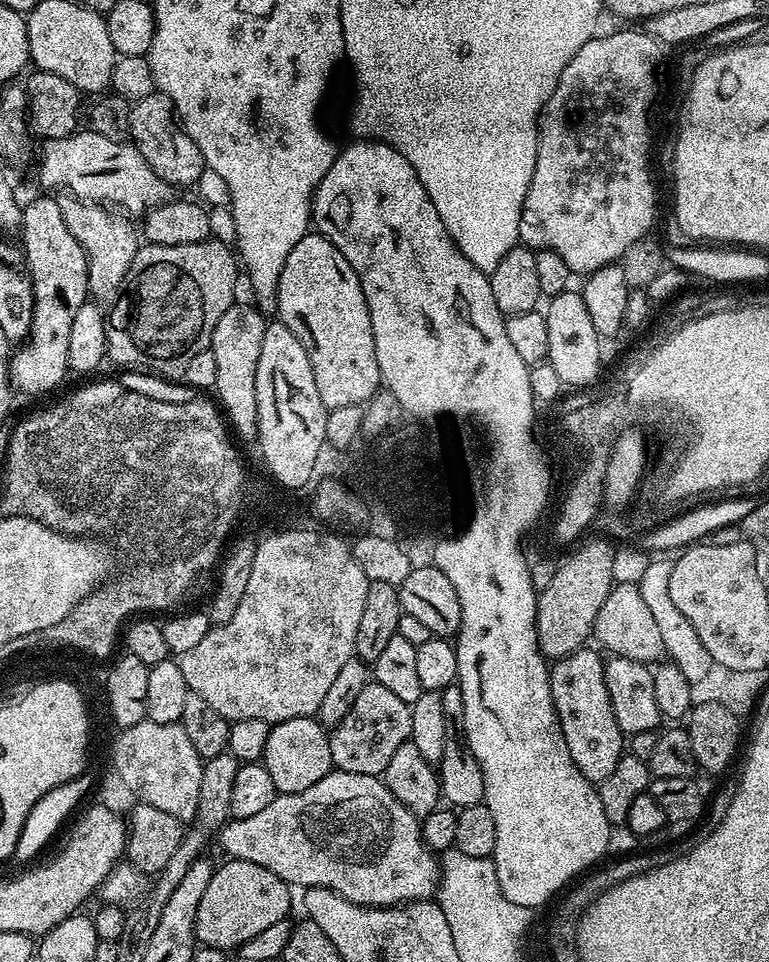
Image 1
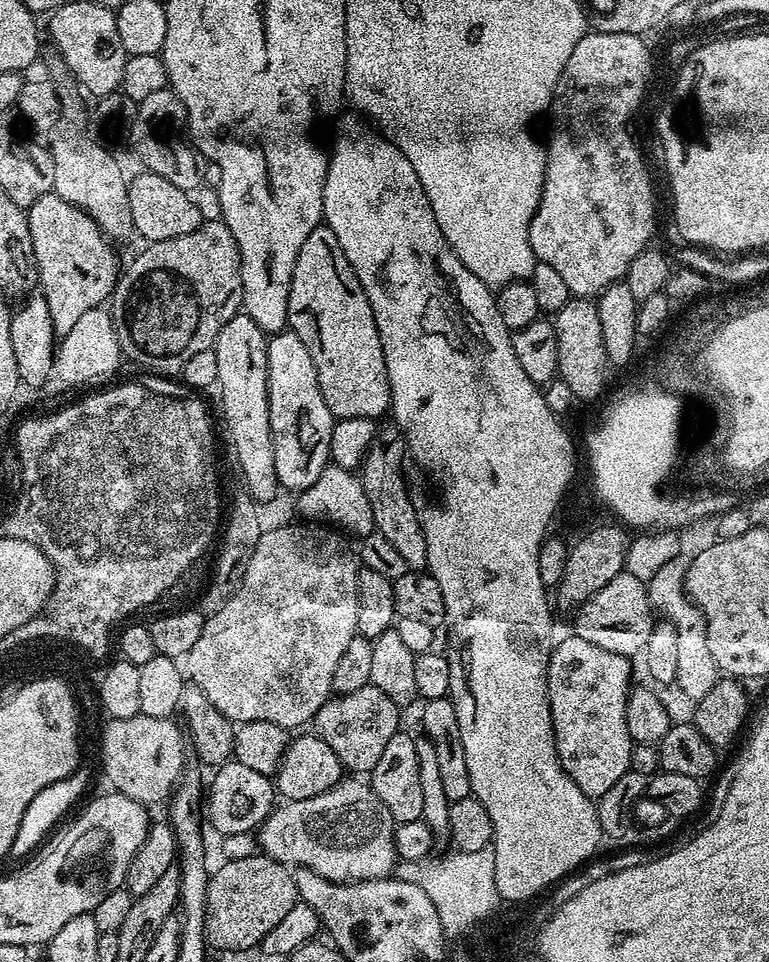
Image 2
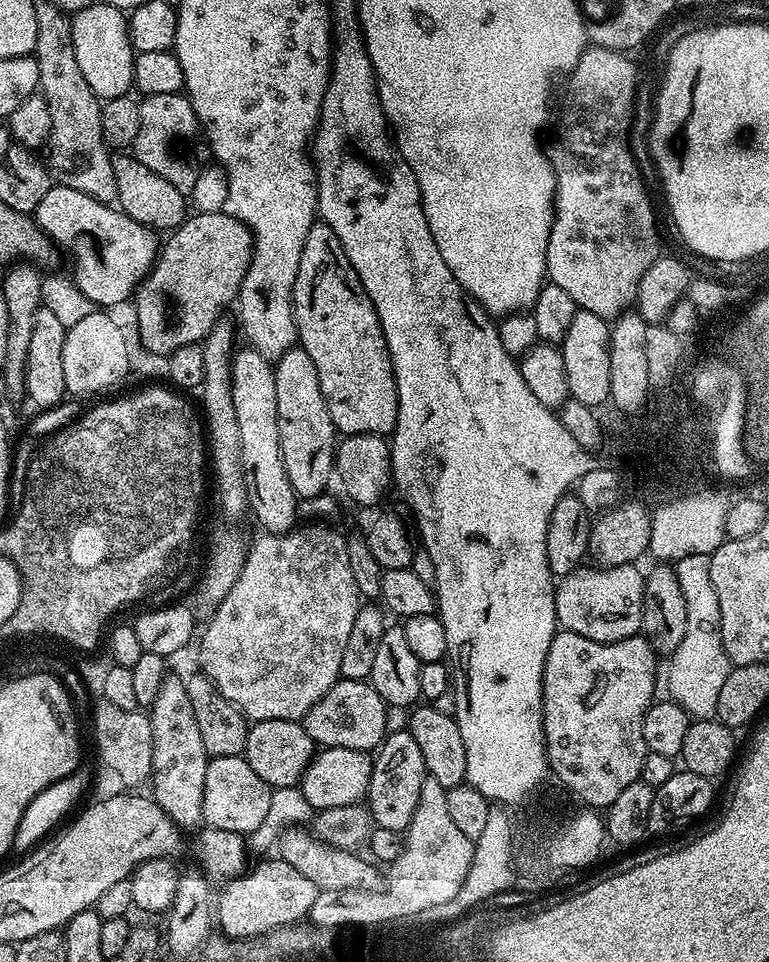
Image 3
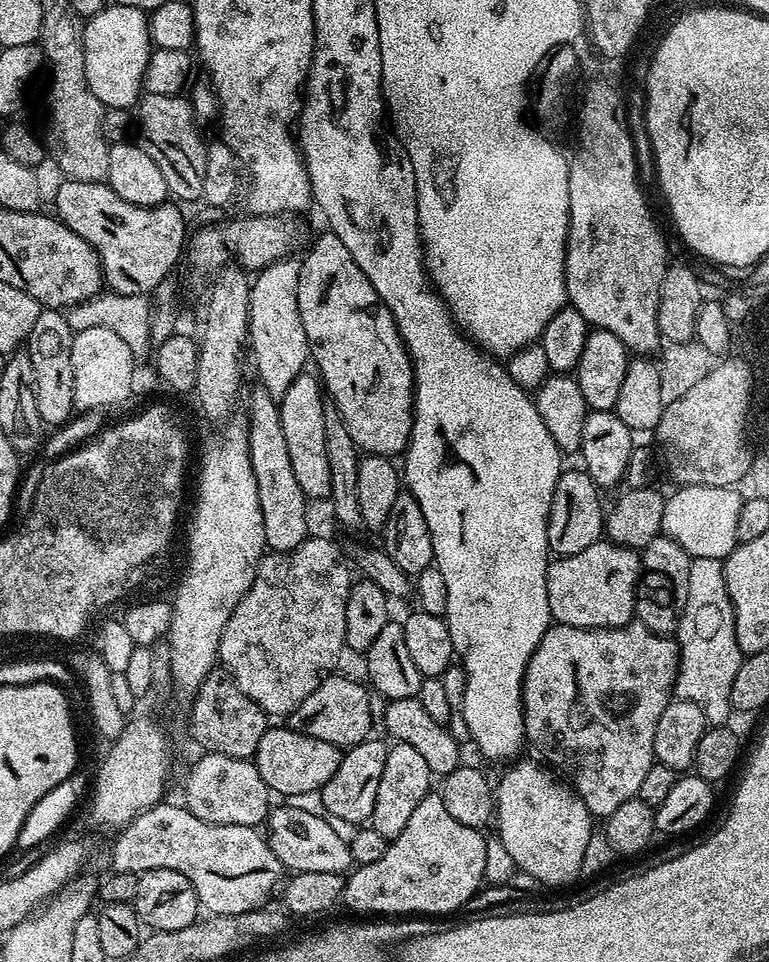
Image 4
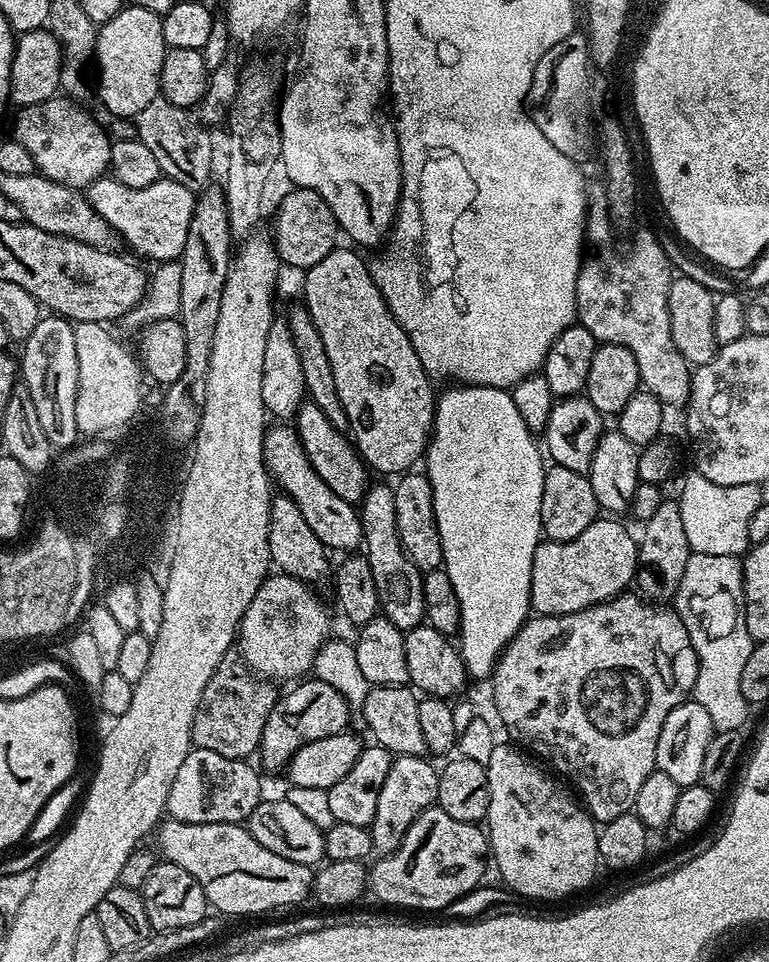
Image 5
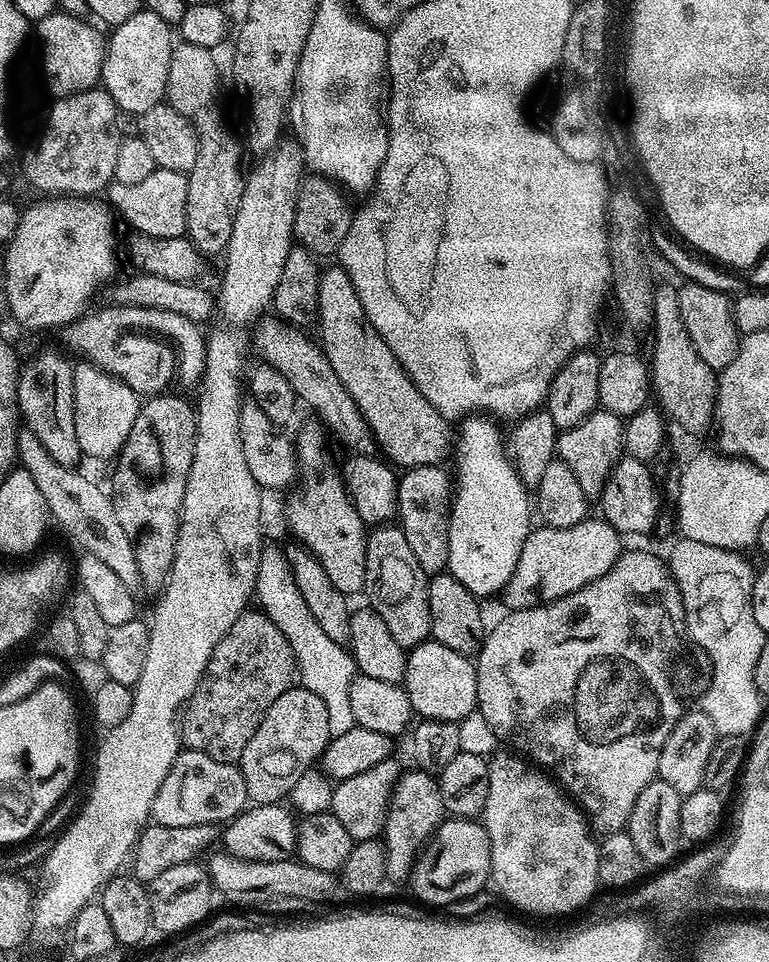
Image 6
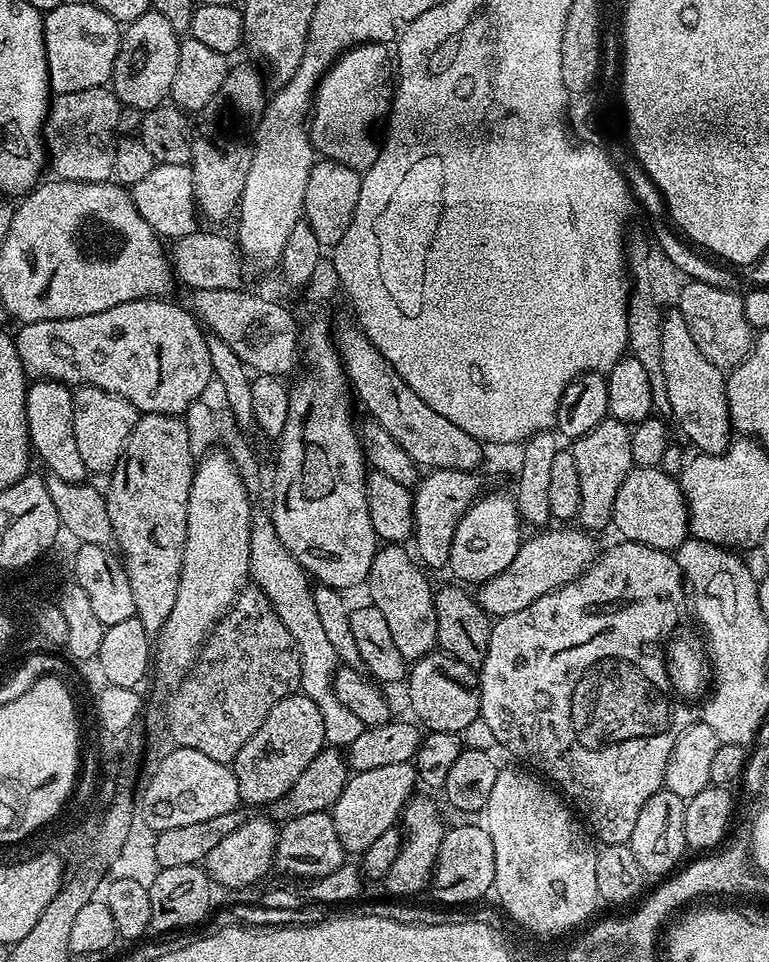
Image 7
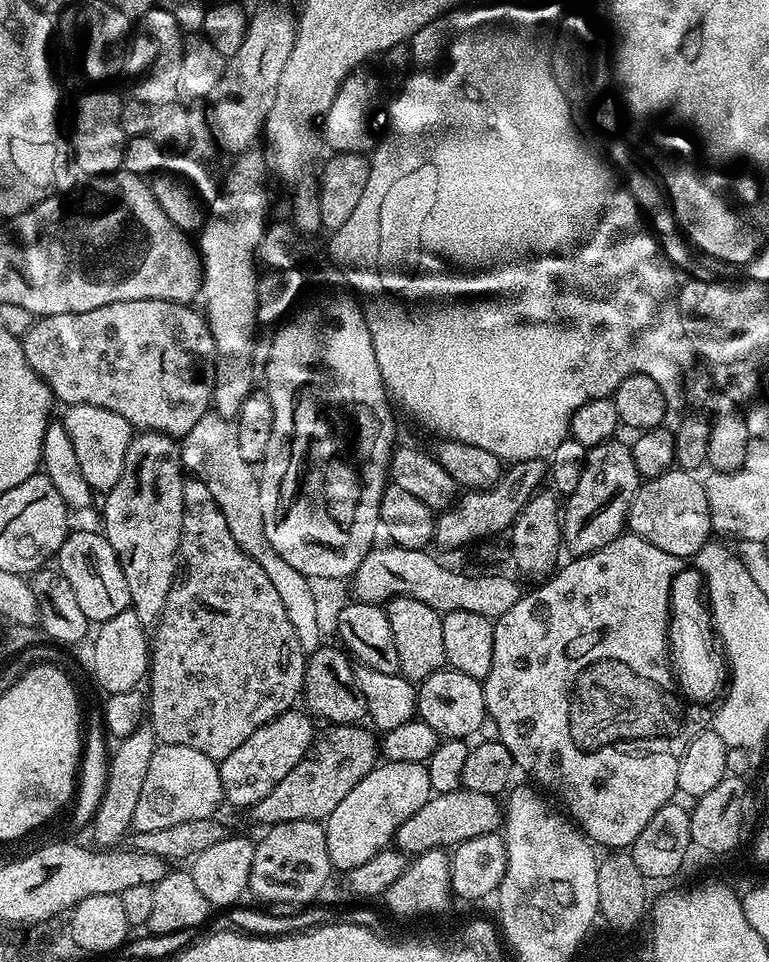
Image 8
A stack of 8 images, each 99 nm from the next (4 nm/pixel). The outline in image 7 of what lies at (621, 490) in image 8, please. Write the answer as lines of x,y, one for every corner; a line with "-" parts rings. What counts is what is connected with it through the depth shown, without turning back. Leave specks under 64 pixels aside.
609,418
594,426
590,434
582,434
577,440
571,441
570,451
577,466
580,483
578,524
581,529
600,534
604,527
607,529
611,525
614,498
618,498
618,486
622,486
626,474
634,467
630,454
631,437
632,428
629,425

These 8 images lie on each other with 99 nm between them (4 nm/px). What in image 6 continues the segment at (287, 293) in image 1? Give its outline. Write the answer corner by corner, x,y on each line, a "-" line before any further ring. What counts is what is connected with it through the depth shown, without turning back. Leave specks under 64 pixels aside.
325,267
321,271
318,282
319,328
318,343
330,366
334,366
334,374
338,374
342,386
346,386
350,398
354,398
362,418
368,423
375,447
379,451
381,448
385,452
383,455
400,470
423,464
443,465
454,448
454,432
448,429
451,428
449,421
426,402
422,390
418,390
409,378
394,350
390,350
369,322
358,298
358,290
342,267

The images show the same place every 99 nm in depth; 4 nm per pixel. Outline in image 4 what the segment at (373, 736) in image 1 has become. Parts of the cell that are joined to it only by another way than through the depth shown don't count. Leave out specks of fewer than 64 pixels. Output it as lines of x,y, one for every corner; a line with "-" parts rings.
340,675
327,676
318,686
318,690
314,690
310,698
303,700
290,713
290,726
295,732
304,732
314,738
322,738
322,742
330,742
341,750
347,750
373,735
373,697
363,683
360,685
358,681

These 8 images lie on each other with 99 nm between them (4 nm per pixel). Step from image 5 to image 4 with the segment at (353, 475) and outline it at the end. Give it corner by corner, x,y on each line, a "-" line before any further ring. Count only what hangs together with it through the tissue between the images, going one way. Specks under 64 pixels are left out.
302,374
290,382
290,390
279,397
280,425
286,434
286,450
290,450
290,466
294,466
294,478
302,486
302,494
309,501
327,501
332,495
330,490
330,462
326,462
326,442
324,441
324,419
322,410
326,399
322,384
315,375

